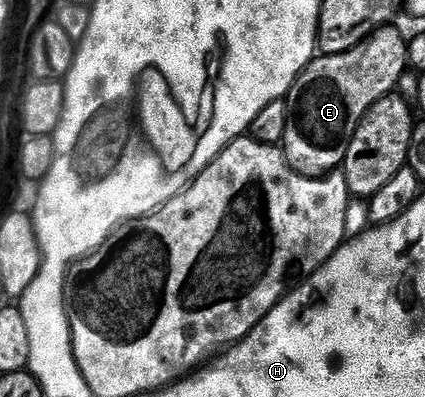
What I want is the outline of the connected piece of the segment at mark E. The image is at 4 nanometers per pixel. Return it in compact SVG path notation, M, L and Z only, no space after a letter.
M394 25L379 27L370 38L359 43L351 51L342 55L322 55L306 66L302 76L294 82L288 96L290 116L286 122L286 138L284 140L284 154L292 170L307 177L325 177L337 172L346 162L348 145L362 123L362 118L368 113L376 101L391 94L394 87L402 79L402 74L408 71L409 49L407 36L402 36Z

